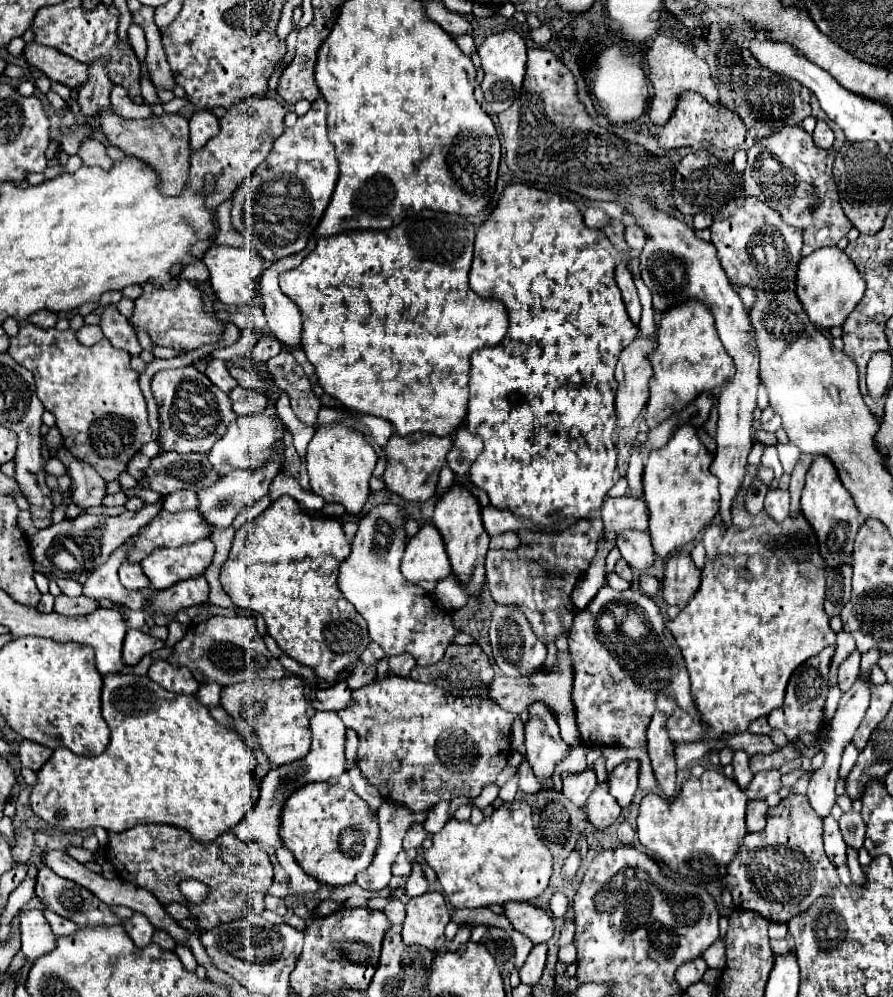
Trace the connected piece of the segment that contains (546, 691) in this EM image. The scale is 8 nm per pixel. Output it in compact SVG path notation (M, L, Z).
M564 650L564 652L556 652L558 654L558 660L560 660L560 666L552 666L552 668L544 668L538 670L538 674L530 674L530 682L518 682L518 678L510 678L510 676L496 676L492 680L492 686L488 690L486 696L490 696L496 704L500 704L504 710L510 710L514 714L520 714L528 708L530 702L546 702L550 704L550 708L554 710L554 716L556 716L556 722L560 724L560 736L562 740L570 746L570 748L578 748L582 746L582 742L578 742L578 724L574 724L574 704L572 704L572 698L570 698L570 688L572 688L572 662L570 662L570 652Z

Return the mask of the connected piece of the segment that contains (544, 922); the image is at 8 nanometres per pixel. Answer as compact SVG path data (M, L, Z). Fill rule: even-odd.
M506 902L504 908L512 926L528 936L534 944L548 942L554 936L554 922L546 910L530 902Z

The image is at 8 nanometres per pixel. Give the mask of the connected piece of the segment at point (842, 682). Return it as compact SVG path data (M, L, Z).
M854 650L854 652L840 664L840 670L838 670L838 688L840 688L842 692L850 690L850 686L854 684L858 672L860 672L860 652Z

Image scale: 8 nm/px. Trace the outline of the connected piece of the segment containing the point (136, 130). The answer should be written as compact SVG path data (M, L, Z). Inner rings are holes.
M106 108L102 110L102 114L98 114L98 120L110 144L118 146L124 154L136 156L142 162L150 164L154 170L158 170L164 194L172 196L184 188L190 166L190 142L188 142L188 120L182 114L162 114L150 116L146 120L126 120L118 116L112 108Z

